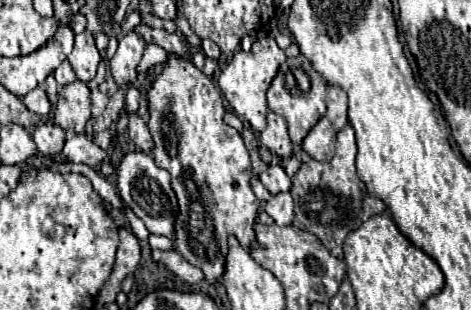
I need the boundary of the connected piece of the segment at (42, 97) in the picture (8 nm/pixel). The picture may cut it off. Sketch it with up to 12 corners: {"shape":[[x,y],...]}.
{"shape":[[42,87],[24,97],[24,105],[38,115],[48,115],[52,103]]}

